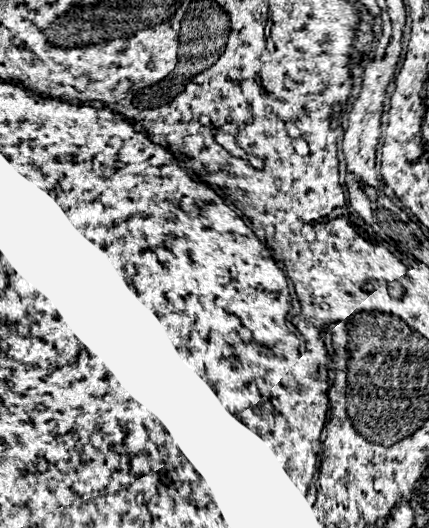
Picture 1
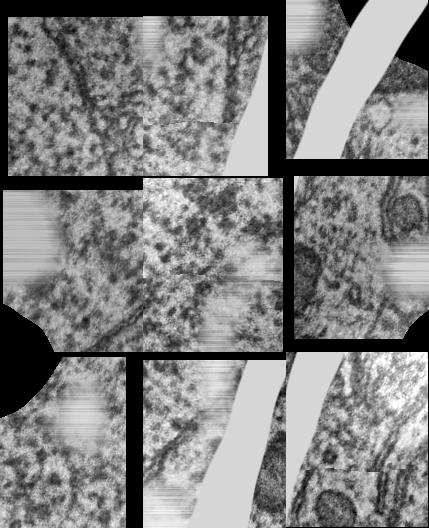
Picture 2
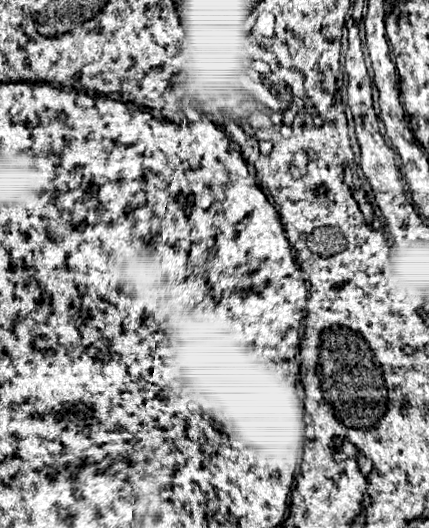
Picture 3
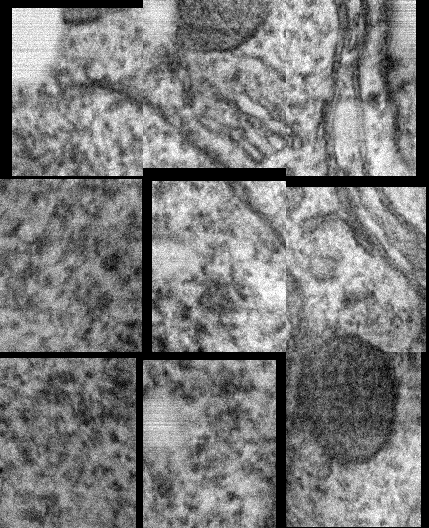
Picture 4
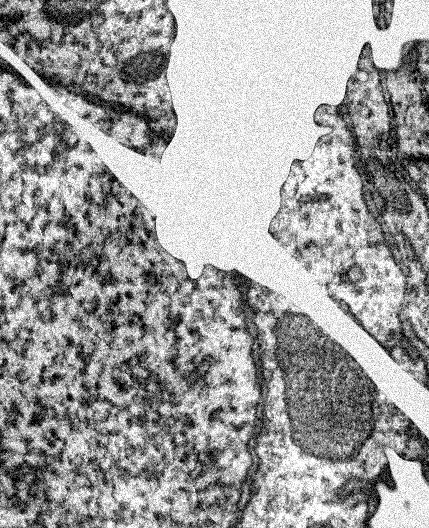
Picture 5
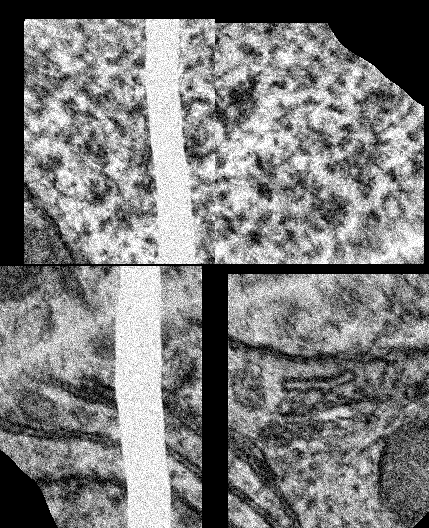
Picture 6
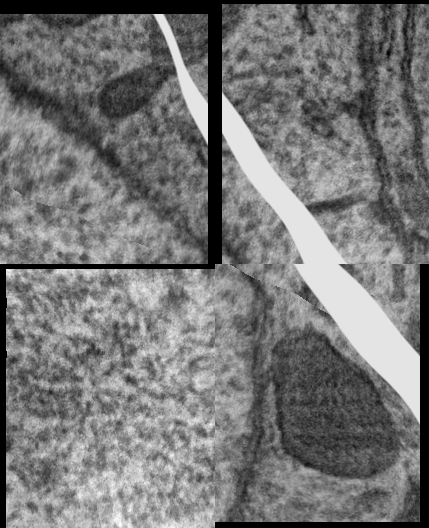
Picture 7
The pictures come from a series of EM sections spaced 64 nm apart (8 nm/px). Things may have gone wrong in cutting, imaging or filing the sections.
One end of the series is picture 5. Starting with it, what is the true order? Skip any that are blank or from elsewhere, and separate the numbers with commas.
5, 7, 1, 4, 6, 3, 2

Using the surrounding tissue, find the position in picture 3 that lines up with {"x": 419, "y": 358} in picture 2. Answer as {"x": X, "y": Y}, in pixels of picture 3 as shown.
{"x": 320, "y": 47}

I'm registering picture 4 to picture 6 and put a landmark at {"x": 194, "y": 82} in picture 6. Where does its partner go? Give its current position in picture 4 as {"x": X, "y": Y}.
{"x": 111, "y": 454}

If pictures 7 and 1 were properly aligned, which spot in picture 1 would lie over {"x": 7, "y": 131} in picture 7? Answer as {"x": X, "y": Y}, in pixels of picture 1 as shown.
{"x": 39, "y": 117}

